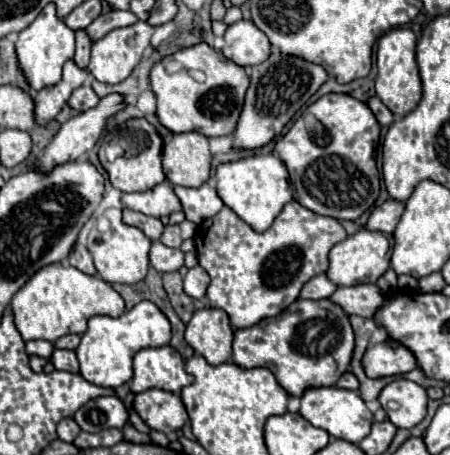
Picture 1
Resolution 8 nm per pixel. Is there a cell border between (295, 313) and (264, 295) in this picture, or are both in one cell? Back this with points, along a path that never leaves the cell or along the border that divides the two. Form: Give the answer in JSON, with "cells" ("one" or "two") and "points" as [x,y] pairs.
{"cells":"two","points":[[235,329],[250,328],[250,326],[259,324],[263,319],[274,318],[275,315],[281,314],[291,303],[299,300],[299,298]]}

